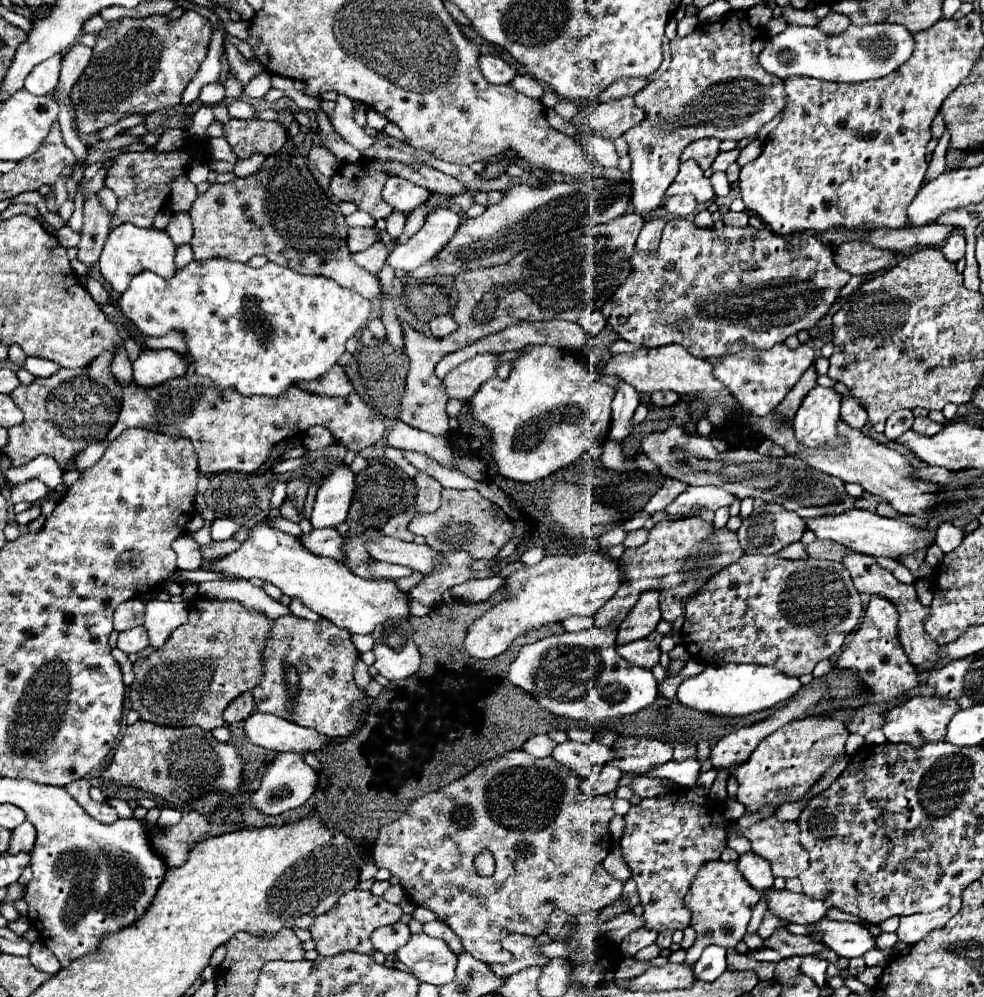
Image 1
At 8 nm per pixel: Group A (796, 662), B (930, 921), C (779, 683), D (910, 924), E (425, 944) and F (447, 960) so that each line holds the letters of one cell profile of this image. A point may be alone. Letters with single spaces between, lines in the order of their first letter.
A
B D
C
E F

